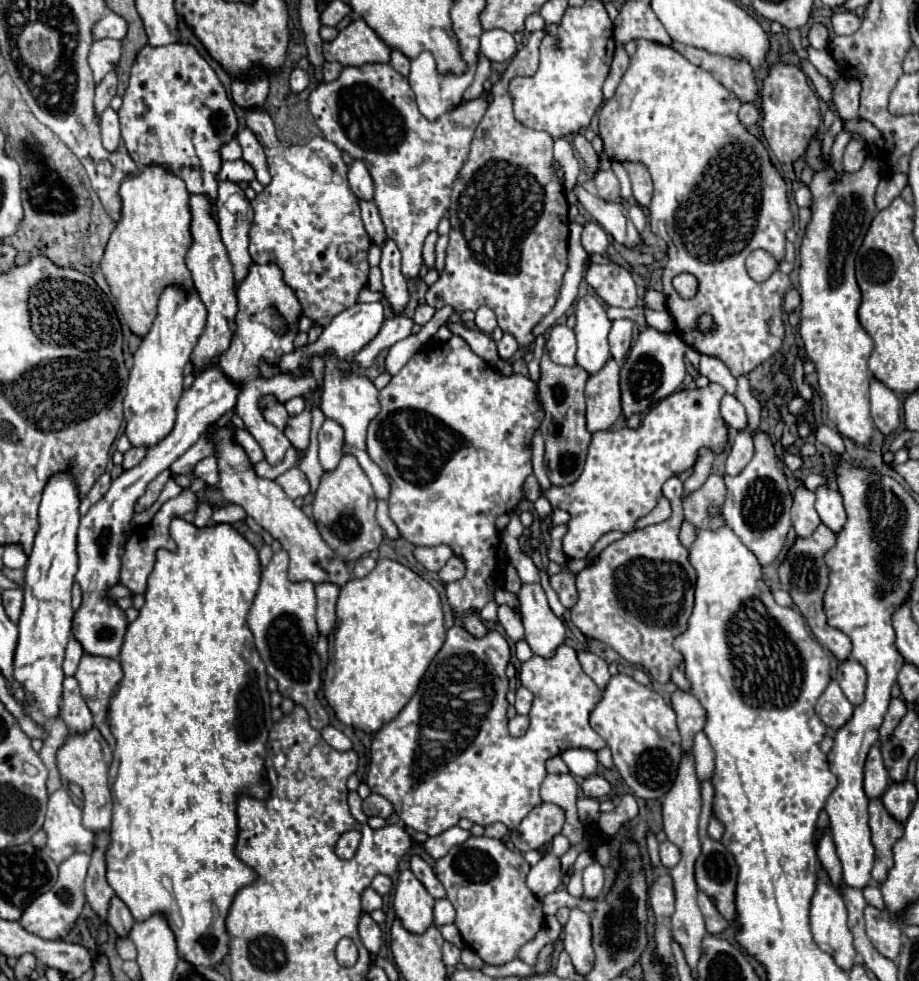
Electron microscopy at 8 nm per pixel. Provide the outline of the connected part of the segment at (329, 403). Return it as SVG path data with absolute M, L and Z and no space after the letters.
M325 356L325 384L323 384L323 396L321 396L321 410L327 418L333 418L343 426L347 446L365 450L367 426L381 410L377 400L377 388L373 386L371 380L353 374L349 362L341 362L341 360L335 360L333 356Z

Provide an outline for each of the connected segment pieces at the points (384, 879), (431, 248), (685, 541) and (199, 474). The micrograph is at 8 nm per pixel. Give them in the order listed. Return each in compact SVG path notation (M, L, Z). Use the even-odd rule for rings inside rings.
M377 874L377 876L373 878L371 886L377 890L377 894L383 896L383 894L387 894L389 888L391 888L391 878L389 878L389 876L383 876L383 874Z
M429 232L427 240L425 240L425 248L423 248L423 260L427 264L427 268L431 268L435 264L435 242L437 242L439 234L437 232Z
M683 522L679 538L681 538L681 544L683 544L685 548L691 548L691 544L693 544L693 542L697 540L697 534L695 534L695 528L693 528L693 526L689 524L689 522Z
M209 456L209 458L203 458L195 470L193 470L193 476L207 482L209 486L215 486L217 480L219 480L219 472L217 472L217 458L215 456Z

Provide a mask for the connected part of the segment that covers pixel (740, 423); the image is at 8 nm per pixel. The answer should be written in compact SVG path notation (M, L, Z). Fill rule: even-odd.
M725 394L721 398L721 416L725 418L725 422L729 426L733 426L735 430L743 430L747 426L747 416L745 416L745 408L743 404L731 396L731 394Z

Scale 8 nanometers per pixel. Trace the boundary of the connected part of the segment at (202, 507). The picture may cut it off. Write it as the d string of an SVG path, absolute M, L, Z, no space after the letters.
M199 500L199 508L197 508L197 512L195 512L195 524L197 524L199 528L211 524L211 522L209 522L209 510L211 510L211 506L205 504L203 500Z

